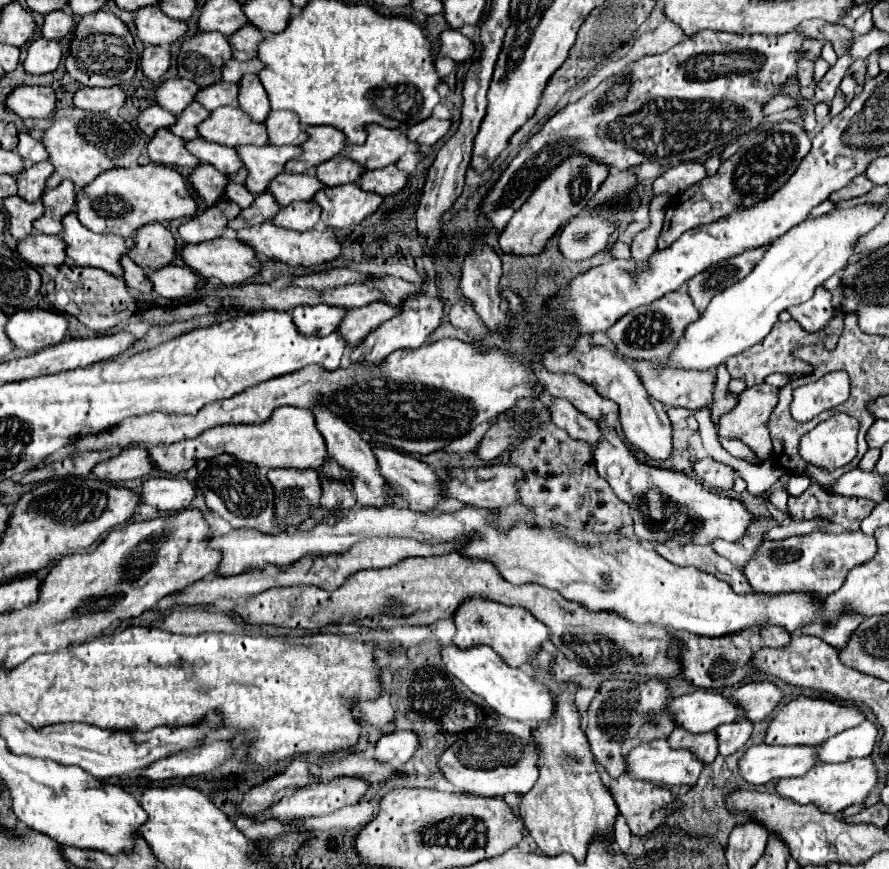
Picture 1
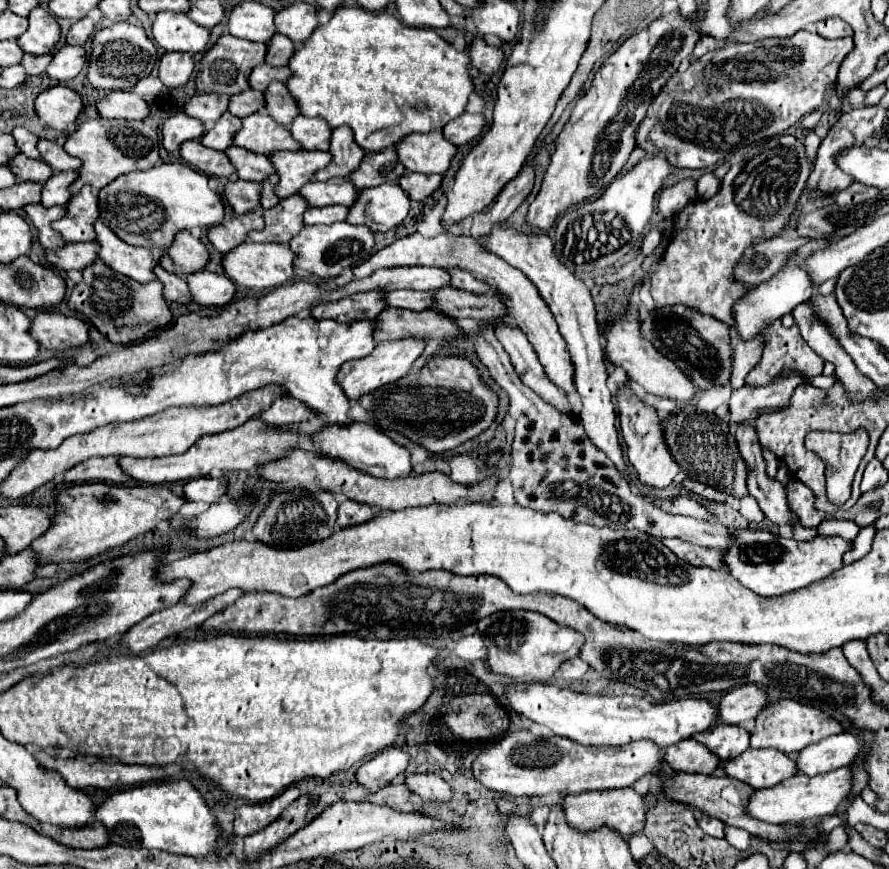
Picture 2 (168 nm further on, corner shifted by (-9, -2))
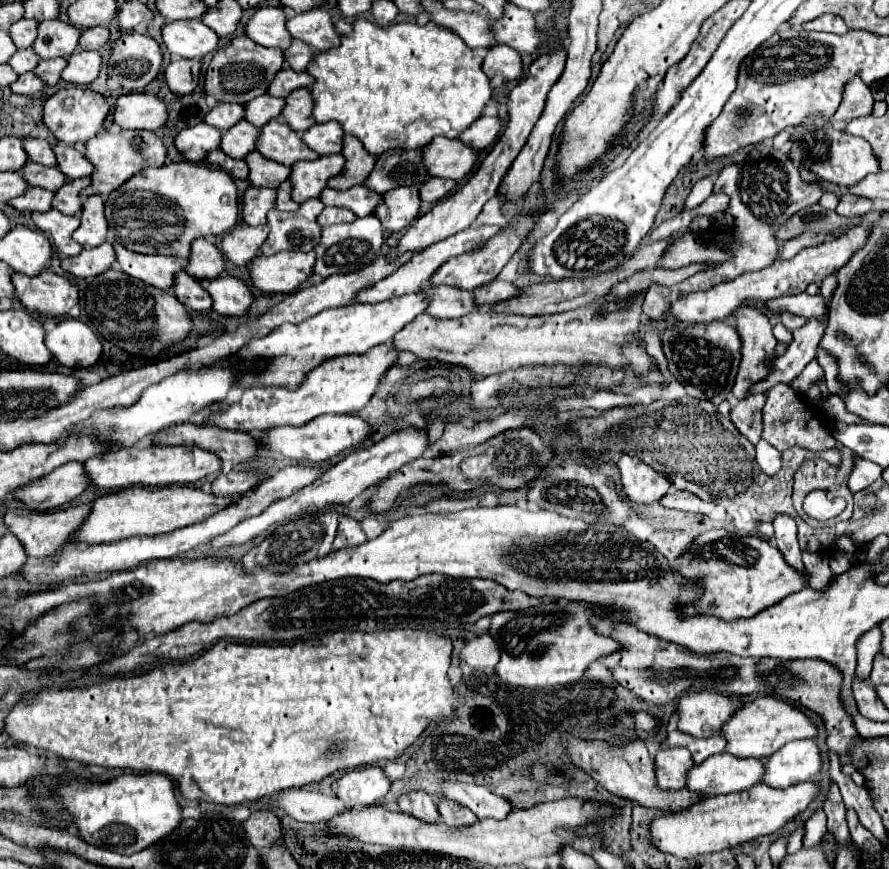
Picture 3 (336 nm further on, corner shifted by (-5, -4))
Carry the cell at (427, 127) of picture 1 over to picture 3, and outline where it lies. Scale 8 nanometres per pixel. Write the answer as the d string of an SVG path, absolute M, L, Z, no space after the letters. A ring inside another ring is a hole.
M480 117L468 129L464 129L458 135L458 139L464 145L470 145L474 149L486 149L496 141L498 131L500 131L500 119L498 117Z

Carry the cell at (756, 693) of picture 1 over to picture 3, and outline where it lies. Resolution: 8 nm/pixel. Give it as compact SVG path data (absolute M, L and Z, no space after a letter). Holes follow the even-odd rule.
M698 691L680 697L678 729L694 737L712 737L736 713L738 701L718 691Z

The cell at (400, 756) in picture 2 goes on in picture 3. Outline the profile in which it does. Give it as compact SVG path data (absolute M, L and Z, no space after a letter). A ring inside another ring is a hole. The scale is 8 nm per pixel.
M362 767L354 769L338 781L338 797L348 807L366 807L382 799L392 785L392 779L384 773L382 767Z

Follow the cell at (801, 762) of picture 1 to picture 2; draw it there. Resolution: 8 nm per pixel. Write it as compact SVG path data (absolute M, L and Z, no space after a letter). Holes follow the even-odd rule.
M746 749L736 759L730 759L724 763L724 773L726 773L726 777L738 779L754 789L764 789L764 787L772 787L772 785L796 775L796 761L794 761L794 757L780 753L776 749Z

